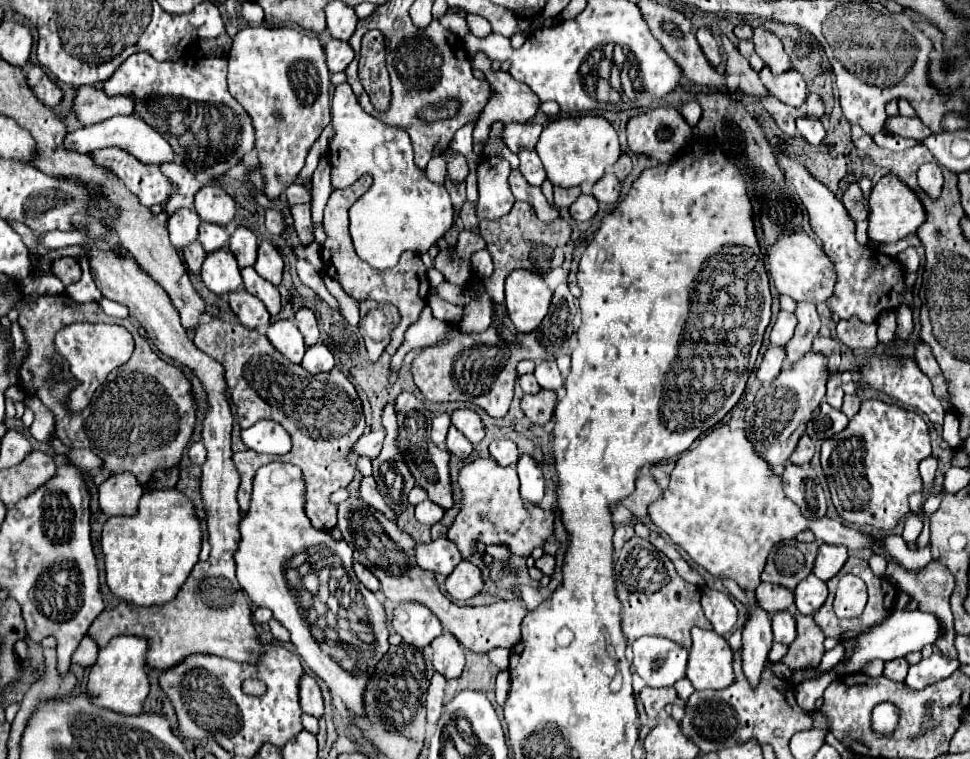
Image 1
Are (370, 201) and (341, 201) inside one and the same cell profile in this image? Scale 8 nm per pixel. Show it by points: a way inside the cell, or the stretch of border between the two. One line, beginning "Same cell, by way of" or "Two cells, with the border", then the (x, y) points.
Two cells, with the border (373, 182), (369, 191), (365, 192), (357, 201), (354, 201), (353, 206), (351, 206), (349, 210), (350, 221)

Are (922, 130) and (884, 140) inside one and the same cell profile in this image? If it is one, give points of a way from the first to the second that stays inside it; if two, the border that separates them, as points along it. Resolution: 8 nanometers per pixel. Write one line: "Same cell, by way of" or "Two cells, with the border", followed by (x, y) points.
Two cells, with the border (885, 133), (893, 134), (895, 136), (901, 136), (901, 138), (906, 139), (915, 139), (920, 142)

